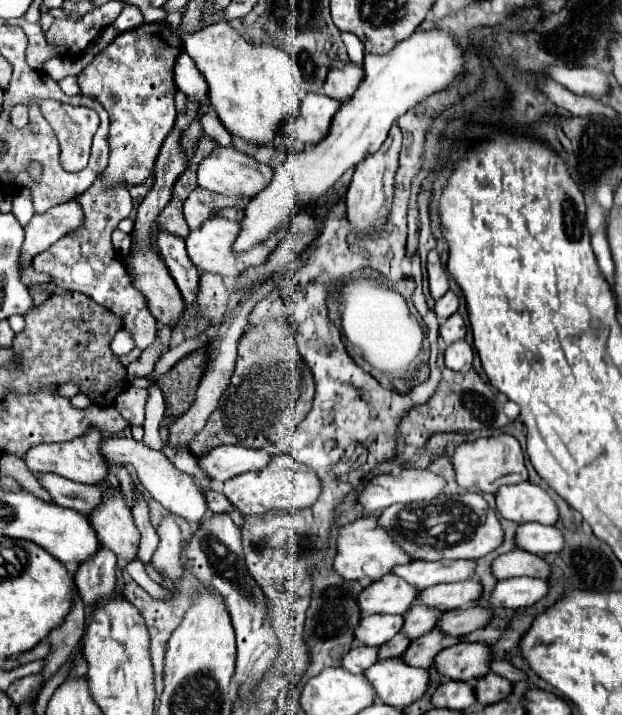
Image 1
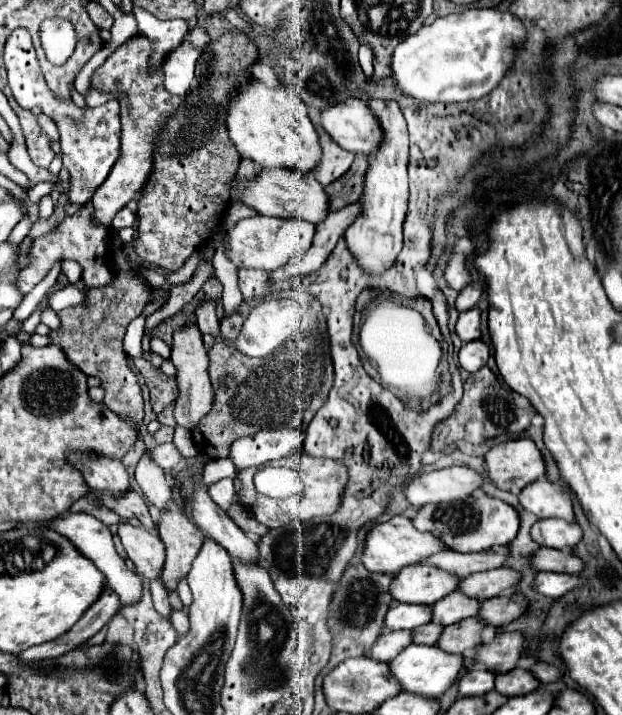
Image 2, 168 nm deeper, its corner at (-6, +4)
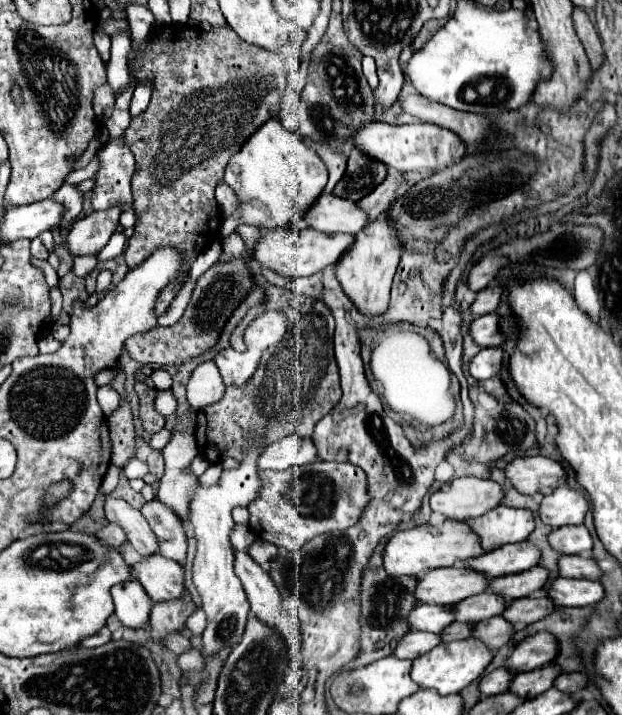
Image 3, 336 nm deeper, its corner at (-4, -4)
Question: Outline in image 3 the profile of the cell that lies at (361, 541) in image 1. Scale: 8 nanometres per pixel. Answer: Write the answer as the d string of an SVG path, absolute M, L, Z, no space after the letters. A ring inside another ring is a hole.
M445 519L441 525L421 525L409 531L397 531L387 541L385 555L383 555L383 567L387 569L389 575L421 577L425 571L429 573L431 569L439 569L439 567L453 567L461 561L479 557L483 553L485 549L481 545L481 539L465 521Z

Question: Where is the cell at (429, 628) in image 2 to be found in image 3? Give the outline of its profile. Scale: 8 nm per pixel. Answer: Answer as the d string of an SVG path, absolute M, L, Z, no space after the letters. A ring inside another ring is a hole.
M451 623L449 627L443 629L443 643L449 643L449 641L457 641L457 639L467 639L471 637L471 631L473 631L475 625L465 625L465 623Z

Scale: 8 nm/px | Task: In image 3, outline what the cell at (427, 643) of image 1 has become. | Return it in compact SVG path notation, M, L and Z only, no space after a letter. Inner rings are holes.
M501 615L493 619L485 619L475 627L477 629L473 629L473 637L481 639L491 651L497 651L499 647L507 645L515 635L515 627L509 621L505 621Z

